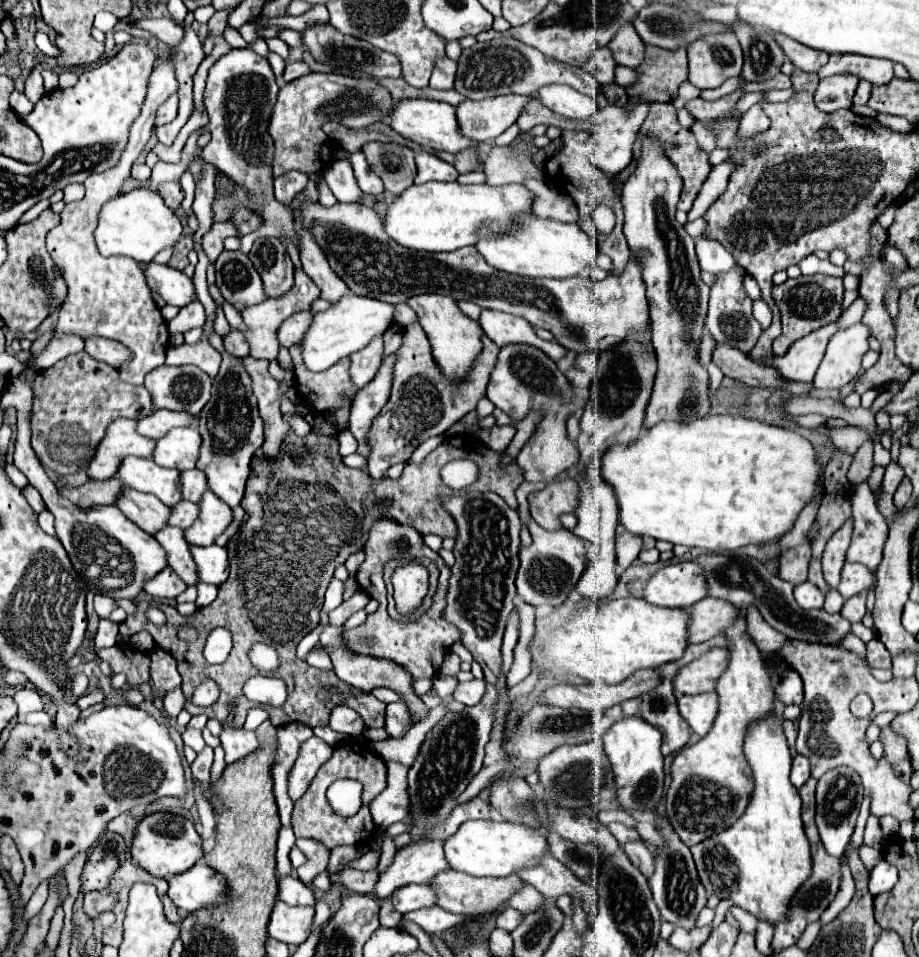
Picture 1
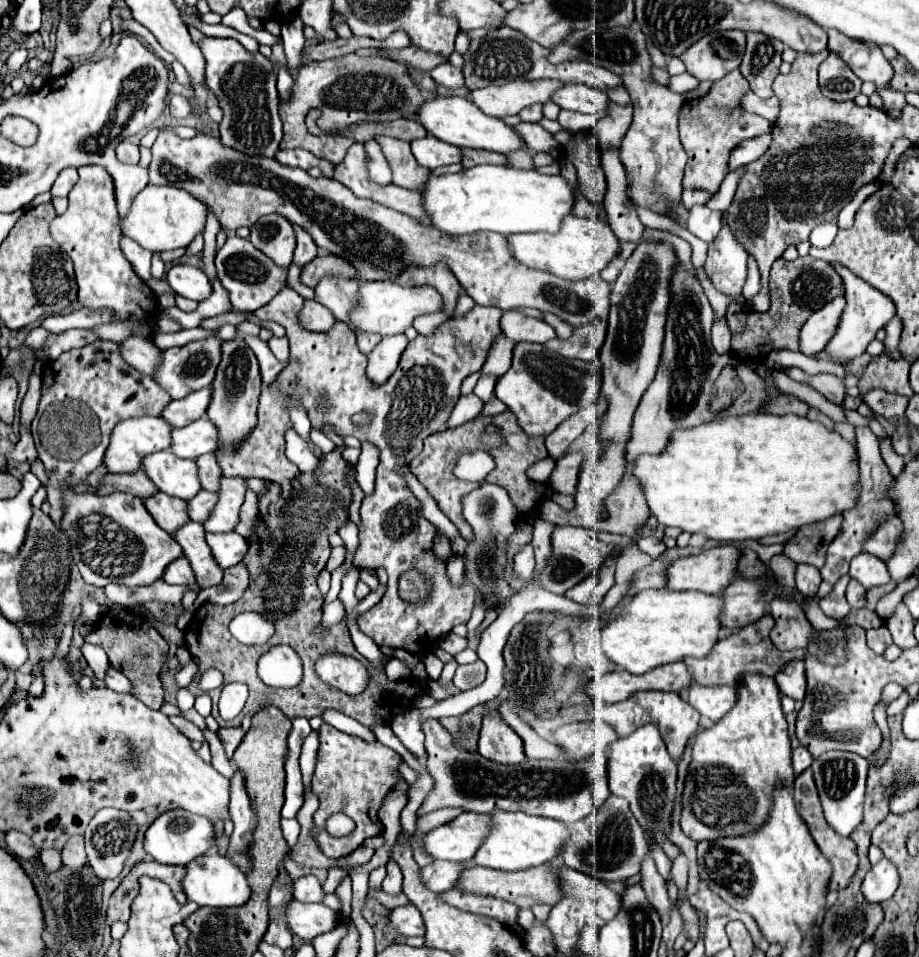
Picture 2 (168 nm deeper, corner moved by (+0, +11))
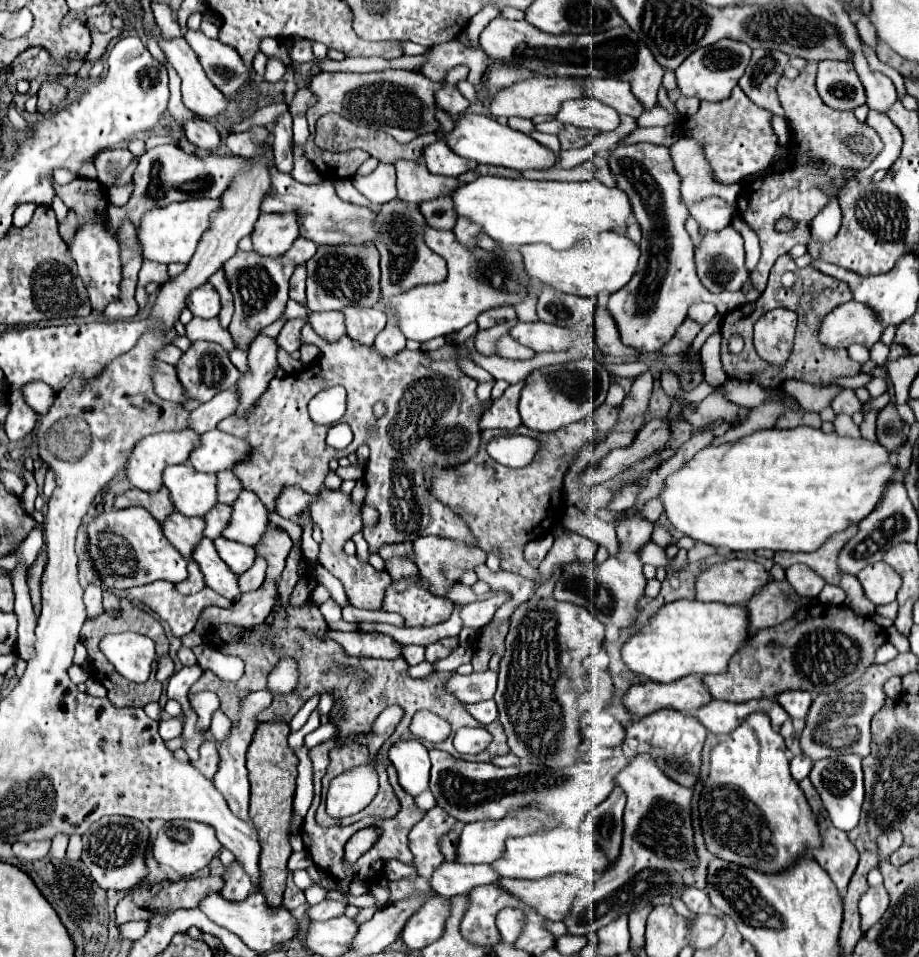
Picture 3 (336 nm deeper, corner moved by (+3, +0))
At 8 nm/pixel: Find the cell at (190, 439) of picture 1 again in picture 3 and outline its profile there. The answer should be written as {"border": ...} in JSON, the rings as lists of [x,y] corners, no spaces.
{"border":[[[211,430],[201,436],[201,444],[191,452],[191,466],[199,472],[231,470],[239,462],[249,460],[251,446],[243,438],[235,438],[221,430]]]}

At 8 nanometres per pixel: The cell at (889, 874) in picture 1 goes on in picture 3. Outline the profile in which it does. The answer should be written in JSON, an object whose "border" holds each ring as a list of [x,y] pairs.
{"border":[[[883,886],[869,888],[867,894],[859,900],[859,912],[861,912],[861,924],[863,924],[863,934],[879,922],[879,918],[885,914],[889,906],[889,894]]]}

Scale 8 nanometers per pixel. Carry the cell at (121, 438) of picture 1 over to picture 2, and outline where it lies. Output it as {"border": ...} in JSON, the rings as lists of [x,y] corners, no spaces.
{"border":[[[134,417],[134,419],[124,419],[120,421],[112,435],[110,435],[110,447],[106,449],[104,455],[104,465],[108,467],[110,473],[132,473],[140,469],[142,457],[168,449],[170,447],[170,423],[166,423],[162,417]]]}

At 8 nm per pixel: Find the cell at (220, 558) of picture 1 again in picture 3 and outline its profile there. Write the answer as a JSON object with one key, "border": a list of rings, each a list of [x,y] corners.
{"border":[[[217,538],[213,542],[215,542],[215,548],[217,548],[221,560],[235,574],[243,574],[253,566],[253,562],[255,562],[255,548],[253,546],[245,546],[235,540],[227,540],[227,538]]]}

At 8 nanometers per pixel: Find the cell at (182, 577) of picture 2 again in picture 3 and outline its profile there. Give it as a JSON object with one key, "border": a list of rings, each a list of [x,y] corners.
{"border":[[[189,560],[189,578],[185,582],[179,582],[175,586],[181,594],[195,594],[199,590],[205,588],[205,582],[203,582],[203,572],[199,570],[199,564]]]}

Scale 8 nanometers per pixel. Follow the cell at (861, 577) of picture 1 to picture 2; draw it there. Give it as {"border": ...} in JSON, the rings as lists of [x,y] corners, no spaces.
{"border":[[[858,553],[850,563],[850,577],[860,581],[866,589],[888,583],[890,575],[882,559],[870,555],[870,553]]]}

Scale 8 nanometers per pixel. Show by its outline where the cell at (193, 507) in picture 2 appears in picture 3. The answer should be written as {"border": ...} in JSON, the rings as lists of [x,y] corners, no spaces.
{"border":[[[217,504],[207,516],[205,516],[205,522],[207,522],[207,528],[205,528],[205,536],[215,540],[221,536],[221,532],[229,526],[229,520],[231,520],[231,506],[227,504]]]}

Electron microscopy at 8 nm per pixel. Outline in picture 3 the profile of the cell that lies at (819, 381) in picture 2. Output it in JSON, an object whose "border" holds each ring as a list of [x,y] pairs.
{"border":[[[845,388],[835,400],[833,400],[833,410],[837,412],[837,414],[855,414],[855,412],[859,412],[861,408],[863,408],[863,402],[855,396],[855,392],[853,390],[849,390],[849,388]]]}

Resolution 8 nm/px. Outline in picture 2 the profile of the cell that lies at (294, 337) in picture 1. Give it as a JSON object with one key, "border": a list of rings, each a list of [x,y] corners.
{"border":[[[304,301],[304,307],[298,311],[298,321],[304,329],[314,333],[326,333],[336,323],[334,315],[316,301]]]}

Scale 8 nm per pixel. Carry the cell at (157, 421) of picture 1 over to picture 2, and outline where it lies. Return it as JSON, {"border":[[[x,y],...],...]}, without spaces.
{"border":[[[204,387],[200,391],[190,393],[186,399],[170,401],[164,411],[160,413],[162,419],[166,419],[172,427],[184,427],[200,417],[206,415],[210,403],[210,387]]]}

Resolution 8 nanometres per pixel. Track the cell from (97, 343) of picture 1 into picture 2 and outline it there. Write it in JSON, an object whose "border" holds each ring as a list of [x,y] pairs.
{"border":[[[132,335],[118,345],[120,345],[120,351],[122,351],[122,359],[126,359],[126,363],[136,367],[144,375],[152,375],[154,369],[158,367],[160,349],[152,341],[146,341],[142,337]]]}

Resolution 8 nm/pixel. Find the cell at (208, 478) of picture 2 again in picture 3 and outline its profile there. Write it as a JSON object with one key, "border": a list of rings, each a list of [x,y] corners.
{"border":[[[223,470],[217,474],[219,482],[217,482],[217,490],[219,490],[219,502],[223,504],[233,504],[235,498],[241,494],[243,484],[239,482],[239,478],[231,472],[231,470]]]}

